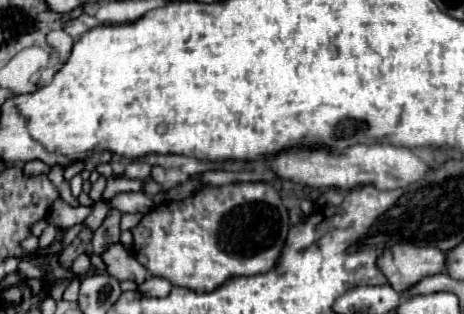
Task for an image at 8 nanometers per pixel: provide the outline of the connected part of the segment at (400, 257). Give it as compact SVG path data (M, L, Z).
M392 246L378 262L380 270L392 284L392 288L402 294L416 286L422 278L434 276L446 270L446 254L438 248L418 248L418 246Z

